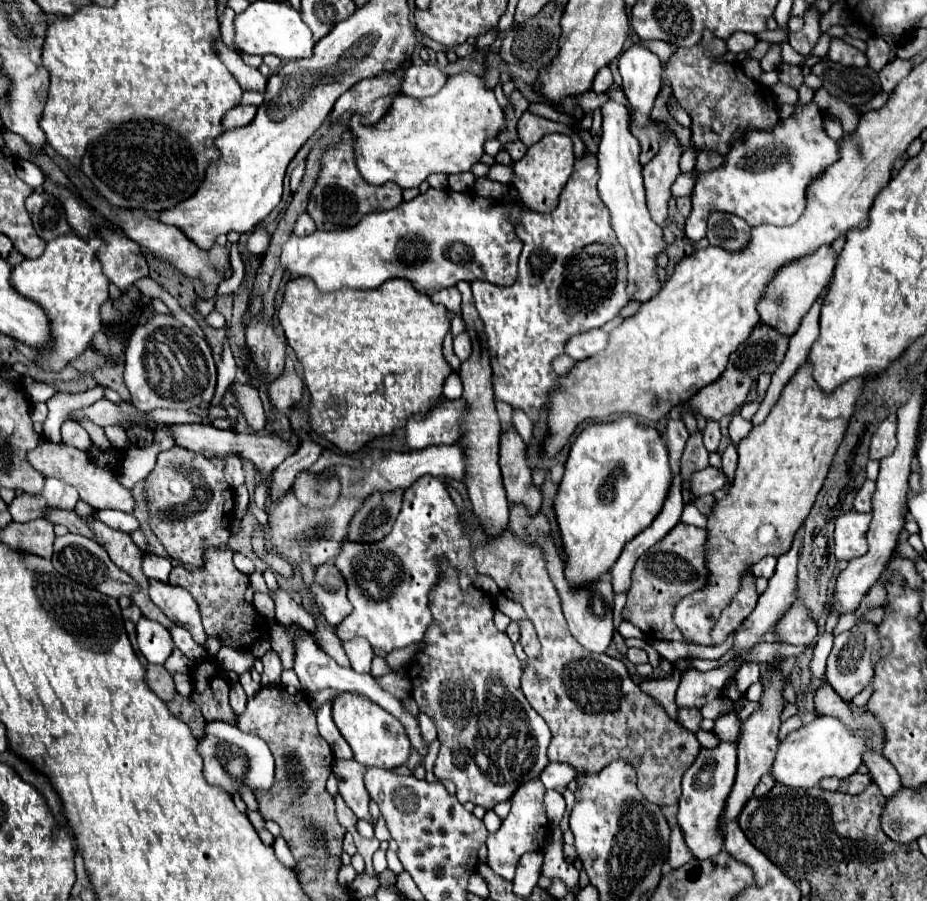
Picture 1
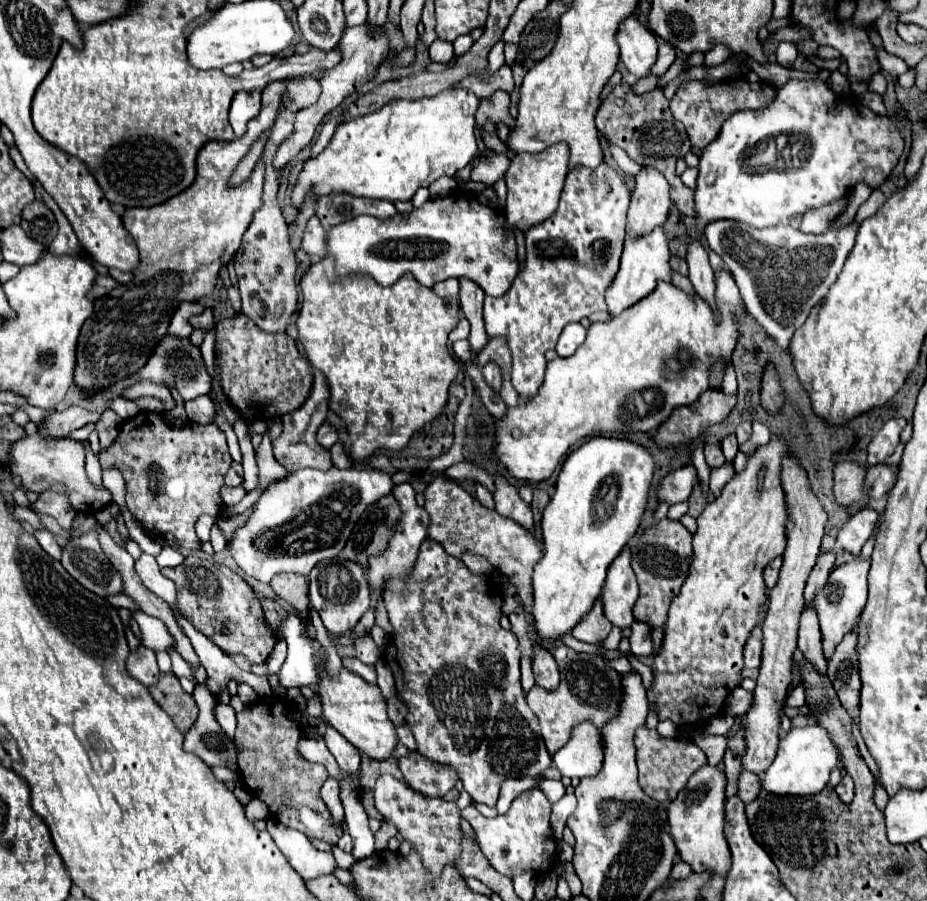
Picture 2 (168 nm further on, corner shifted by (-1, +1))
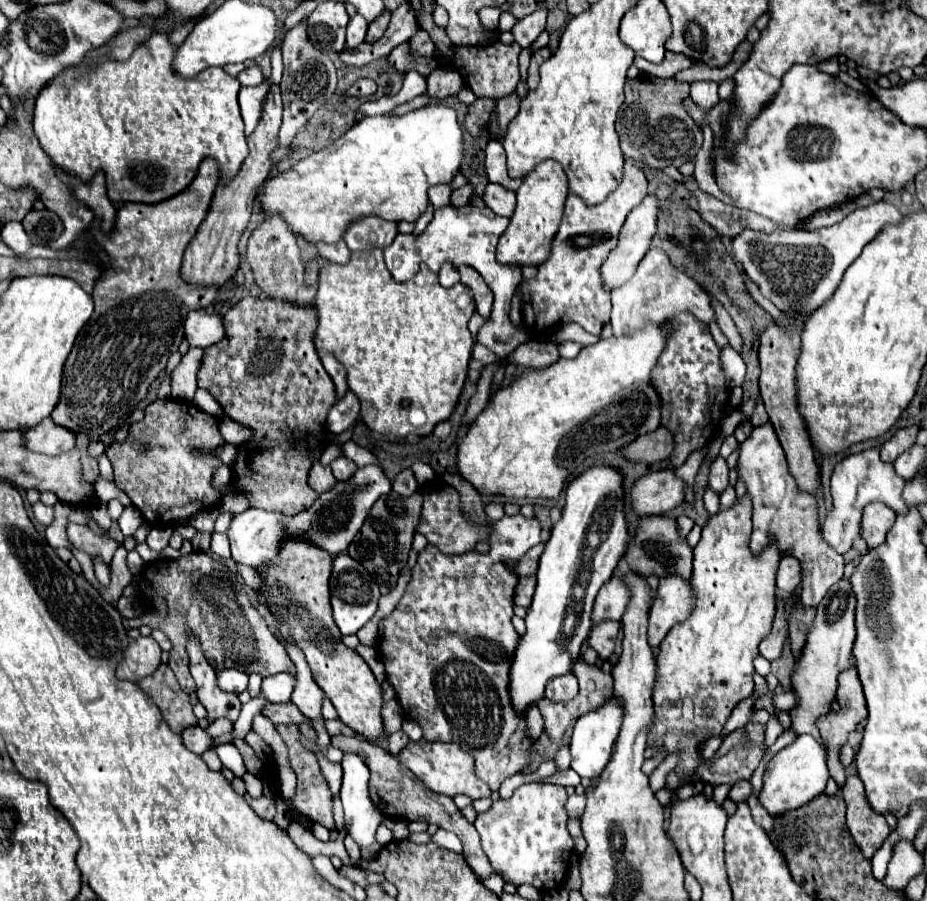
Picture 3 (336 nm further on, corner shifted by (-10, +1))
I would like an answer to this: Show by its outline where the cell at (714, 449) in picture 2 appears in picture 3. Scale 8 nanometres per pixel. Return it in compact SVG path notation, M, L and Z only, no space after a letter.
M719 456L713 464L711 464L711 474L709 474L709 486L711 490L715 490L717 494L721 494L727 488L727 476L729 476L729 468L727 462Z

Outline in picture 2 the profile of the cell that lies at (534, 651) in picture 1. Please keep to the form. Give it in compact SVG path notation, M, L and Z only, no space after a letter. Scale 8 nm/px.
M534 642L534 652L532 652L532 670L534 670L534 678L536 684L546 688L546 690L554 690L560 682L560 672L556 666L554 656L550 654L550 650L542 648L538 642Z

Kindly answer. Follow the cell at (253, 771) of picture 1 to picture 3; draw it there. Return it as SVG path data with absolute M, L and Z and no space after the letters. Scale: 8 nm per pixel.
M199 726L185 728L181 732L181 740L183 740L183 746L195 754L203 754L205 750L211 748L211 736Z

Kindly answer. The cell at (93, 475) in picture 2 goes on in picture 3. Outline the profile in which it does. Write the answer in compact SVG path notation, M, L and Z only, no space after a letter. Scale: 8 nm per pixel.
M99 476L93 483L96 496L104 502L109 502L112 499L118 499L123 506L131 506L130 498L117 486L114 482L105 480Z

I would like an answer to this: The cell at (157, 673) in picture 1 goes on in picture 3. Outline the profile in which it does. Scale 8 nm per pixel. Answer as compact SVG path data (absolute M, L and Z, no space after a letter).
M139 636L123 652L123 660L117 666L117 678L139 682L145 676L151 676L161 664L161 648L151 636Z

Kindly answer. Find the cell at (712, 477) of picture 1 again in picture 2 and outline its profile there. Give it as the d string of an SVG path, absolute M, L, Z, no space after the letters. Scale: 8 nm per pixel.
M692 464L678 468L676 472L670 472L668 476L662 478L658 486L658 500L666 500L668 504L686 502L696 482L698 482L698 472Z

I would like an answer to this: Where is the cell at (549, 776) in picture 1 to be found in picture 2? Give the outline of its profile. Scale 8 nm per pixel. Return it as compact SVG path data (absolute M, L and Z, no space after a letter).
M588 722L574 728L574 736L570 738L570 742L564 748L560 748L560 752L556 752L552 760L562 776L568 778L596 776L604 760L598 728Z

